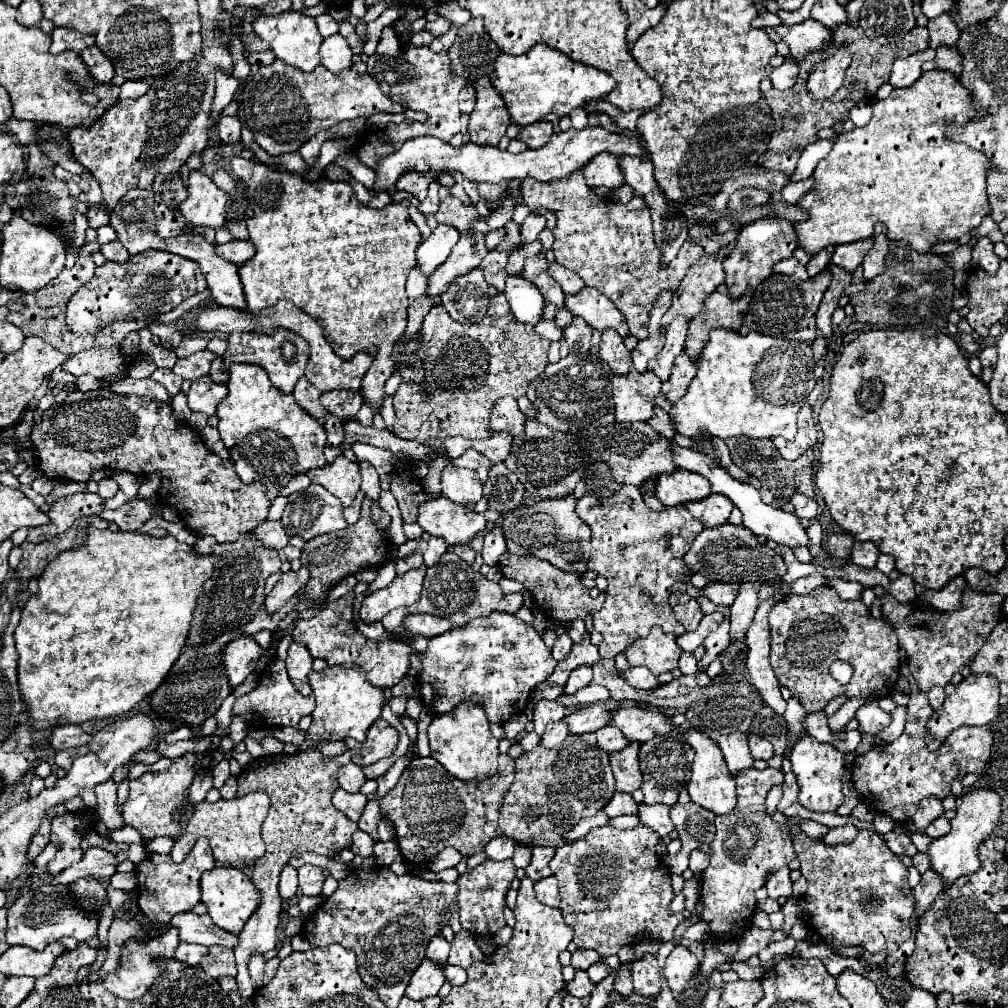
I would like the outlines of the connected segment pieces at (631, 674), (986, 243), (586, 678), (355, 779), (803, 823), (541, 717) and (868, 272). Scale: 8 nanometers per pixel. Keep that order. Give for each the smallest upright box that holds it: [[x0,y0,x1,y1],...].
[[619,666,661,688],[973,238,999,274],[565,664,591,694],[337,762,367,792],[793,818,827,840],[533,700,567,736],[863,224,889,280]]

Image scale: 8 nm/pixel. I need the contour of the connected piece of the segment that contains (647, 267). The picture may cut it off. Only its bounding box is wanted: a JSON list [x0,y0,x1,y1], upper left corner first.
[521,172,739,340]

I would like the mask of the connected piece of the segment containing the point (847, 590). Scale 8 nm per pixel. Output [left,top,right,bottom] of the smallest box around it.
[827,578,863,600]

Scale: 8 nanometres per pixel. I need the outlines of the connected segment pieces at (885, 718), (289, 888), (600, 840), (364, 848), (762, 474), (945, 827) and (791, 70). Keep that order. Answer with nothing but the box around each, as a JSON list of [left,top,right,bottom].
[[857,700,891,734],[279,866,297,900],[551,826,705,962],[351,830,373,856],[725,438,815,508],[925,816,951,838],[769,58,799,90]]

